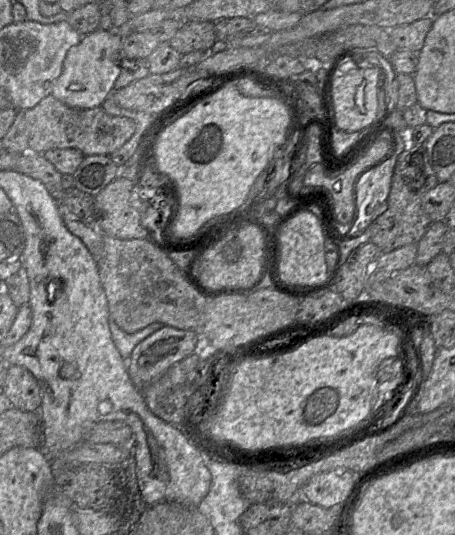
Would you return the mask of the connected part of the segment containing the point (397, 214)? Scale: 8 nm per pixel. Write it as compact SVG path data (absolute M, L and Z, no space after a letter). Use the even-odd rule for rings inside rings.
M394 174L387 199L387 210L370 225L370 242L379 247L383 253L408 244L418 243L432 223L431 218L422 207L424 194L413 191L398 174Z

